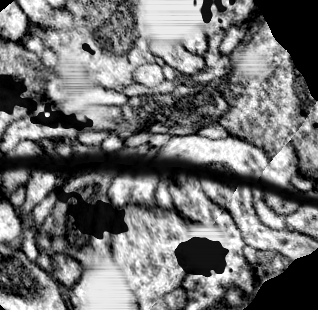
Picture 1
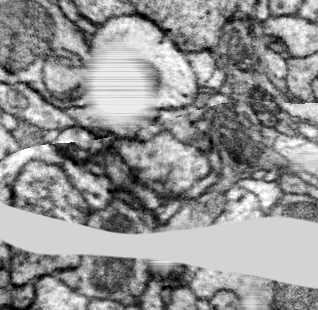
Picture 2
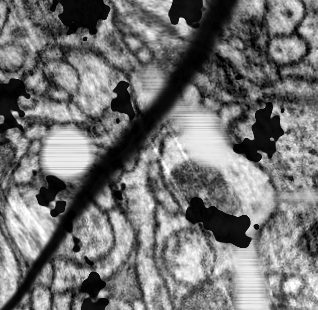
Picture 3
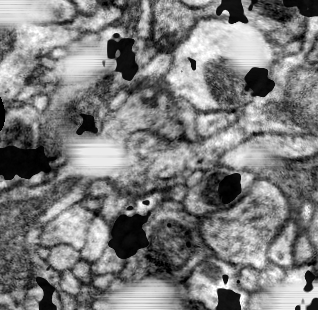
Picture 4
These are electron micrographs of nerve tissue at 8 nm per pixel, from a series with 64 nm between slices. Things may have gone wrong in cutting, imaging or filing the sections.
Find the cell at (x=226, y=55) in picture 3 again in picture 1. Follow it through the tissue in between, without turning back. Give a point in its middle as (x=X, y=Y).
(x=150, y=75)

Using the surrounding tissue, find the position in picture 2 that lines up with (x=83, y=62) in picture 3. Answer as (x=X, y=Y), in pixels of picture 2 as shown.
(x=236, y=280)

